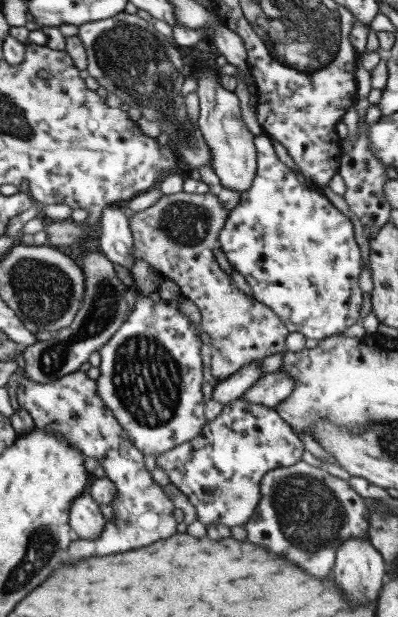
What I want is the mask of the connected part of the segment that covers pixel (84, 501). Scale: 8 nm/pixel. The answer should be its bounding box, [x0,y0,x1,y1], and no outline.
[69,488,105,540]

